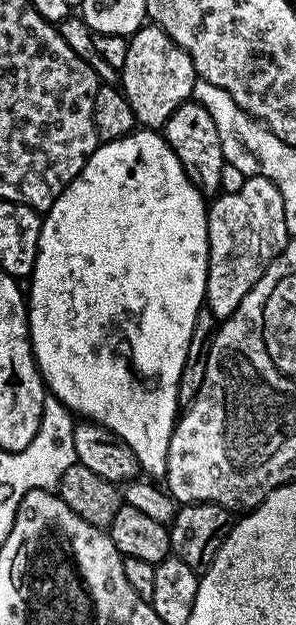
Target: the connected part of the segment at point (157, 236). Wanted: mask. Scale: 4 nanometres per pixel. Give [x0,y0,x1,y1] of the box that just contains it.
[27,127,209,479]

